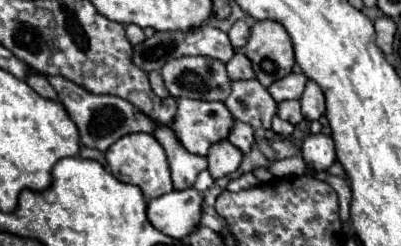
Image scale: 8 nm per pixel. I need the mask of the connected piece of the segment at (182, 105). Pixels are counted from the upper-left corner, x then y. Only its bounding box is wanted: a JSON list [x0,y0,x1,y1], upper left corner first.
[171,99,235,155]

